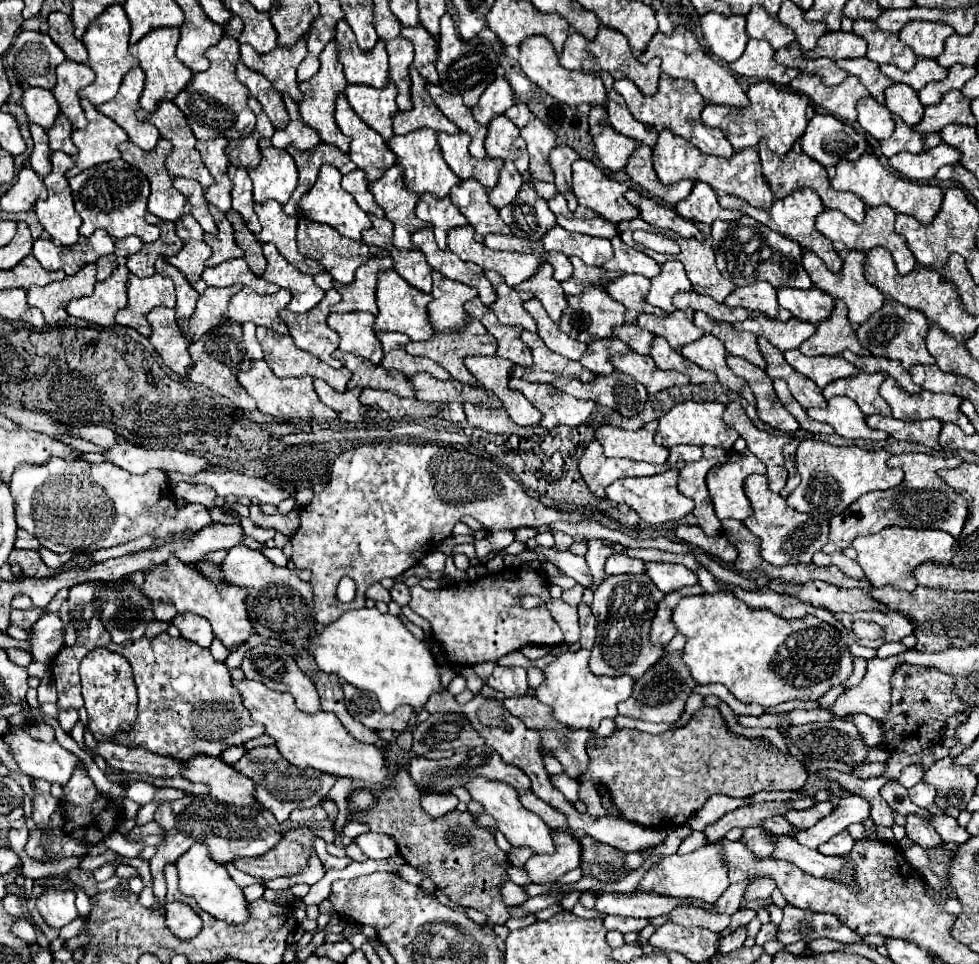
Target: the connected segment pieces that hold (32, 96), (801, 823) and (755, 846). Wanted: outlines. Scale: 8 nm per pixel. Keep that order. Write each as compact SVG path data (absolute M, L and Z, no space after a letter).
M29 88L21 98L23 110L31 124L39 124L41 128L49 130L55 116L59 114L59 104L51 90L45 88Z
M827 800L827 802L817 802L815 806L805 808L805 810L785 812L785 820L787 820L789 824L793 824L795 828L805 830L805 828L815 826L823 816L829 816L829 814L831 814L831 808L833 808L833 804L831 804L829 800Z
M757 826L757 828L747 828L743 842L751 848L751 852L753 852L757 858L767 858L767 856L771 856L771 852L775 850L775 844L771 844L771 832L767 832L767 830L761 828L761 826Z

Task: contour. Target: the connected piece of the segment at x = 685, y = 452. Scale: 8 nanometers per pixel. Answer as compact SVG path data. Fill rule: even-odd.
M683 444L683 446L675 446L669 450L669 458L667 464L675 466L675 464L685 464L685 462L693 462L701 458L701 446L691 446L691 444Z

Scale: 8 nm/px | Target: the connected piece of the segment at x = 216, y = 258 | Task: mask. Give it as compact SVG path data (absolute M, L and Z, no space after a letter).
M209 204L209 212L215 218L217 224L217 234L215 236L205 236L205 242L211 246L213 256L207 260L207 266L219 266L225 260L231 258L239 258L243 256L241 248L235 244L233 240L233 226L229 224L229 220L225 218L225 214L221 214L213 204Z

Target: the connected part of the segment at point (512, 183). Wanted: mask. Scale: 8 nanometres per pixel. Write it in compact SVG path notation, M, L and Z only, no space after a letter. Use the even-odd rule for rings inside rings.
M511 160L505 162L501 174L499 174L499 182L493 190L489 190L489 202L499 210L507 204L513 202L513 198L517 196L519 188L523 184L523 176L517 172L515 164L511 164Z

